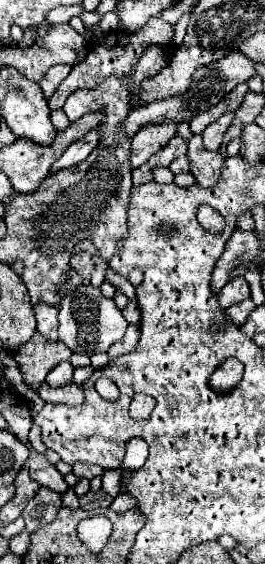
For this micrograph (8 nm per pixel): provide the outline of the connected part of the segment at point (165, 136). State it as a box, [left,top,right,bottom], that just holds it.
[130,122,176,168]

